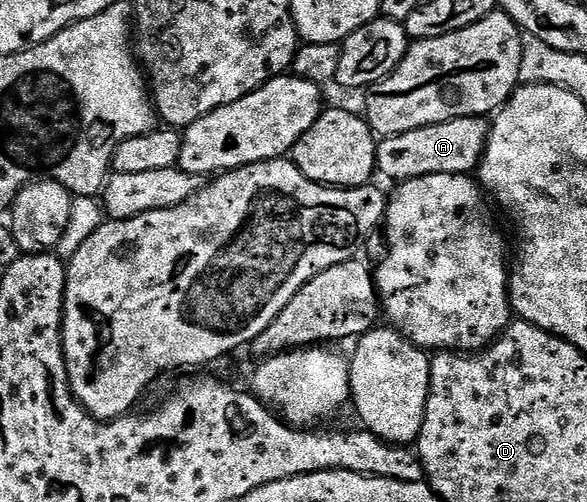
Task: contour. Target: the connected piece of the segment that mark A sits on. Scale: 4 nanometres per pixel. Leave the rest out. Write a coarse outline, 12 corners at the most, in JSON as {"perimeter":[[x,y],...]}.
{"perimeter":[[471,115],[379,140],[403,181],[479,168],[490,123]]}

